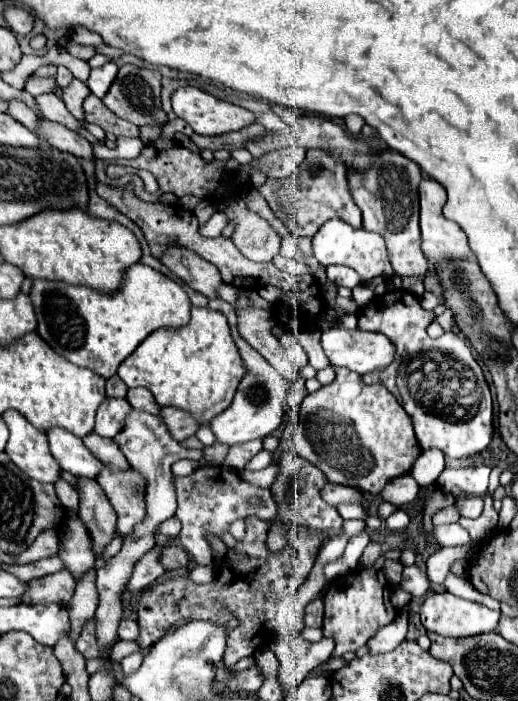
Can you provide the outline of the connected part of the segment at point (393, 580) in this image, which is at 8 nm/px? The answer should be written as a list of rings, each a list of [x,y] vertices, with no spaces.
[[[387,560],[383,566],[383,574],[387,576],[389,584],[393,584],[393,586],[401,582],[401,570],[403,570],[403,564],[397,560]]]

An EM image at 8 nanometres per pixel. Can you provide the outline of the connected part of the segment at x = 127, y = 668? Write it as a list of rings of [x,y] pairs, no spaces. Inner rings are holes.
[[[135,652],[135,654],[127,656],[127,658],[123,658],[123,660],[121,660],[123,674],[125,674],[125,676],[131,676],[133,672],[137,672],[137,668],[141,666],[141,662],[143,662],[143,654],[141,654],[141,652]]]

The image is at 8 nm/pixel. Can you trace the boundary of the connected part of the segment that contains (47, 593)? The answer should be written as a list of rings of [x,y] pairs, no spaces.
[[[59,570],[55,574],[47,574],[43,578],[35,578],[27,582],[27,590],[21,596],[23,604],[43,604],[57,602],[65,606],[75,590],[75,580],[67,570]]]

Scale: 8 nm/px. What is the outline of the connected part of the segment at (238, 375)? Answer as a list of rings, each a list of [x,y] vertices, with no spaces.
[[[193,306],[191,320],[185,326],[151,332],[151,336],[123,360],[117,374],[131,388],[147,388],[159,406],[191,410],[193,416],[207,424],[231,404],[241,378],[247,374],[247,366],[235,346],[227,318],[217,310]]]

